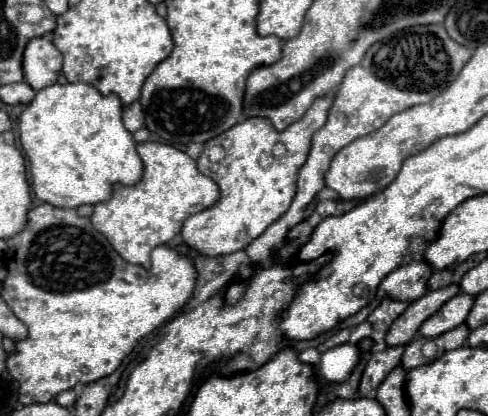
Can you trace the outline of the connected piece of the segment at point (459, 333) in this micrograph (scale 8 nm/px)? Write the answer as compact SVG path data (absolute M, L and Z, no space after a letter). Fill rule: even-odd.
M458 325L456 329L436 337L434 343L438 345L440 351L450 351L450 349L458 349L458 347L466 345L466 337L468 337L468 327L466 325Z

